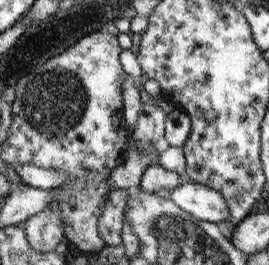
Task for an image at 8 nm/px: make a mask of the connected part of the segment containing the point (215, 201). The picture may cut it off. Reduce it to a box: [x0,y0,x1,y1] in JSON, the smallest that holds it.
[169,179,229,223]

